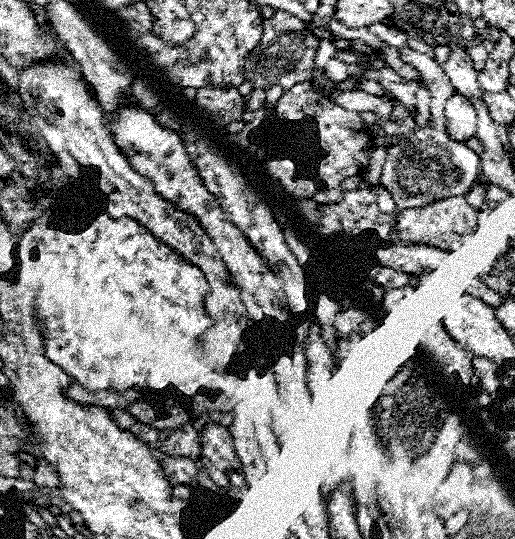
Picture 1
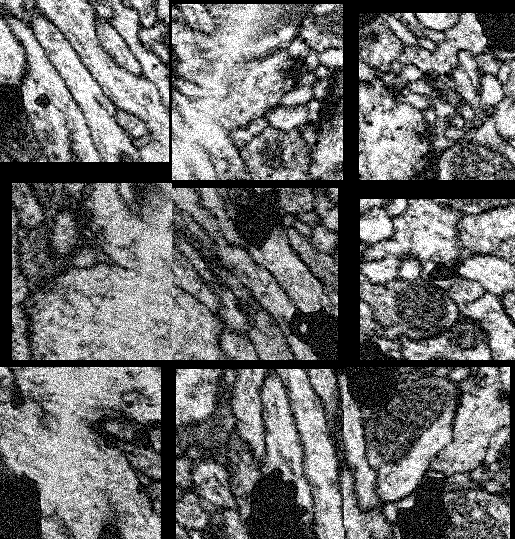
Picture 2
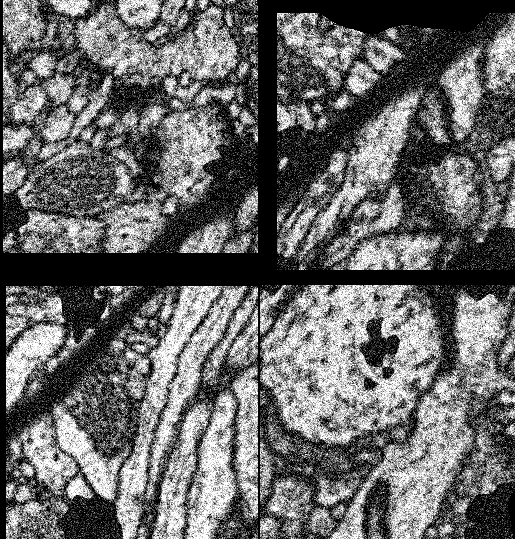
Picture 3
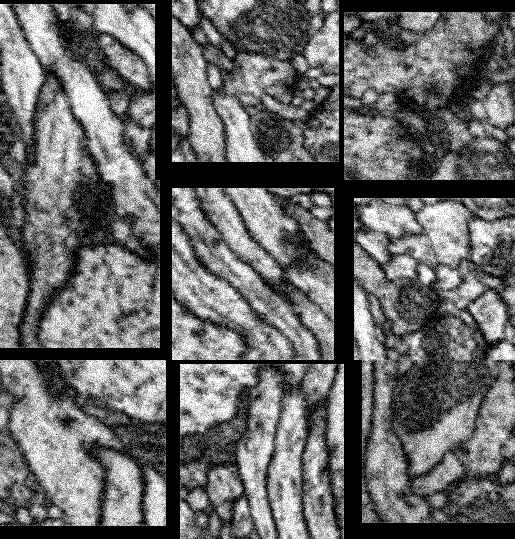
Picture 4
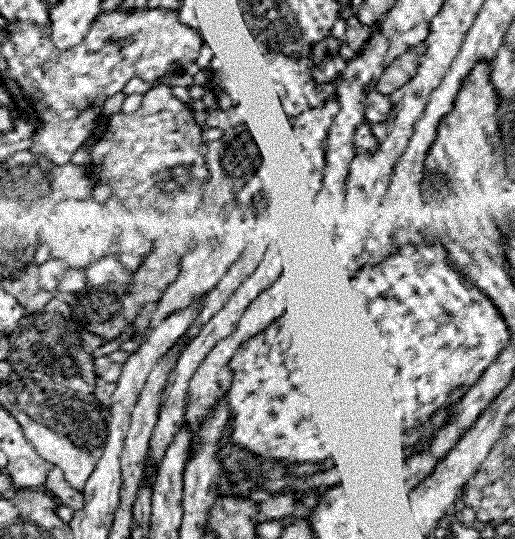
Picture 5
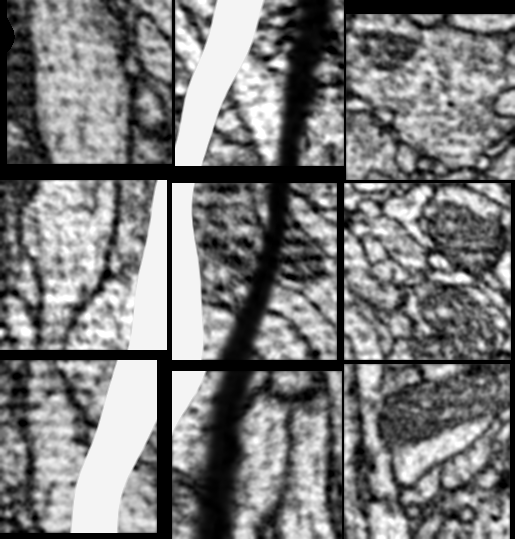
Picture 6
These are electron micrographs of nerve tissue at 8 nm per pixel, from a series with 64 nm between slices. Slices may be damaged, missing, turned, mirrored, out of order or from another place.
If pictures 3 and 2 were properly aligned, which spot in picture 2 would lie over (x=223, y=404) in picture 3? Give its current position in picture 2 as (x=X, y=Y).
(x=279, y=395)

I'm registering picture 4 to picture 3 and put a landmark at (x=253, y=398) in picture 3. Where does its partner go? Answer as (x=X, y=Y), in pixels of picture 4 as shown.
(x=262, y=385)

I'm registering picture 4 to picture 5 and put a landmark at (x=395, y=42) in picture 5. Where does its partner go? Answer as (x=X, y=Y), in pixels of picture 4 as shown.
(x=135, y=32)

